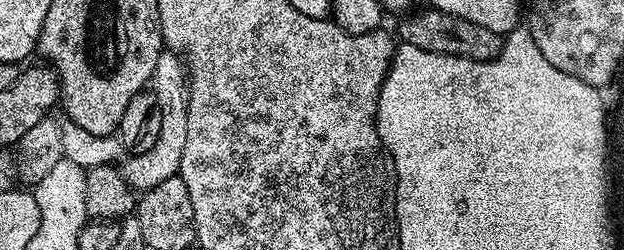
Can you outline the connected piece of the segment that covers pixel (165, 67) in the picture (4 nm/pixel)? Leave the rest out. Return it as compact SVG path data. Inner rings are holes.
M164 52L154 69L152 89L158 96L160 112L160 136L156 144L148 152L127 157L126 163L121 163L120 169L128 184L136 192L145 192L156 188L163 180L175 177L180 168L180 160L184 156L184 143L188 140L188 67L179 55Z

